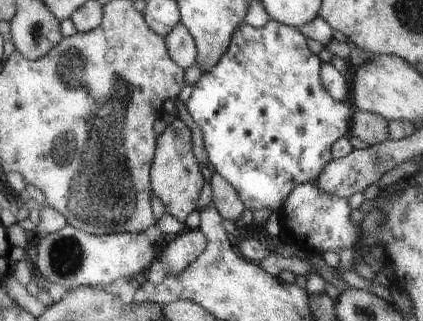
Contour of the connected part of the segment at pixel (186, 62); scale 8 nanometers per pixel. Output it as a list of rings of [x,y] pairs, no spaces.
[[[181,21],[175,23],[173,29],[170,29],[163,39],[165,39],[166,55],[169,55],[181,69],[186,70],[195,64],[195,42]]]

